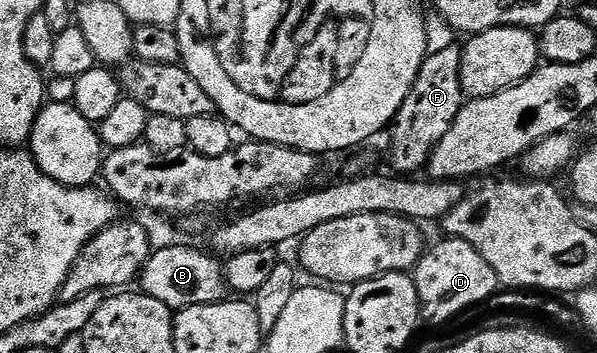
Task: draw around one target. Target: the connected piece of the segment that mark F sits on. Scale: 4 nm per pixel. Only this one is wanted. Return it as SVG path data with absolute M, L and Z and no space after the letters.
M459 44L446 47L446 51L429 53L418 71L418 79L414 79L414 87L410 87L410 95L406 95L406 103L398 107L396 118L387 130L388 161L392 164L391 172L396 175L414 175L418 169L427 166L434 147L450 131L454 119L466 104L462 91L460 68L462 67L462 49Z

